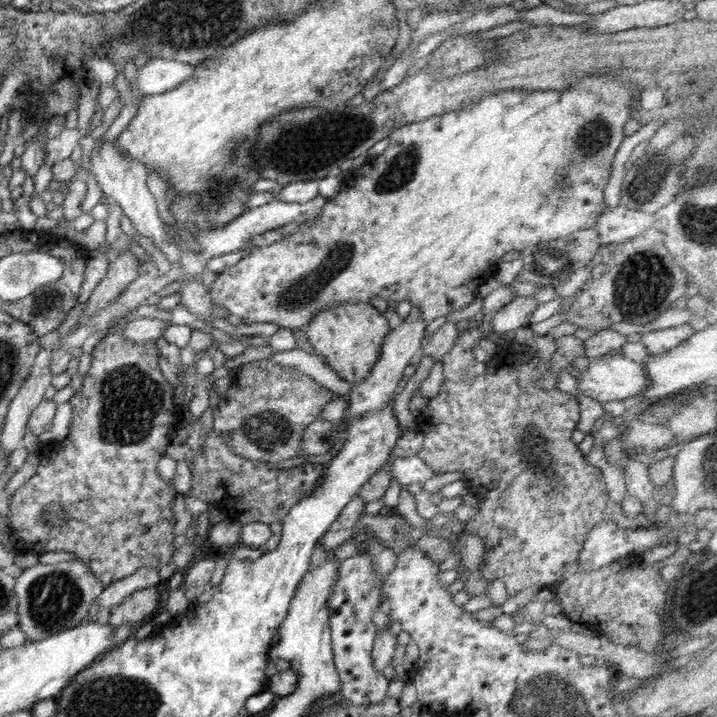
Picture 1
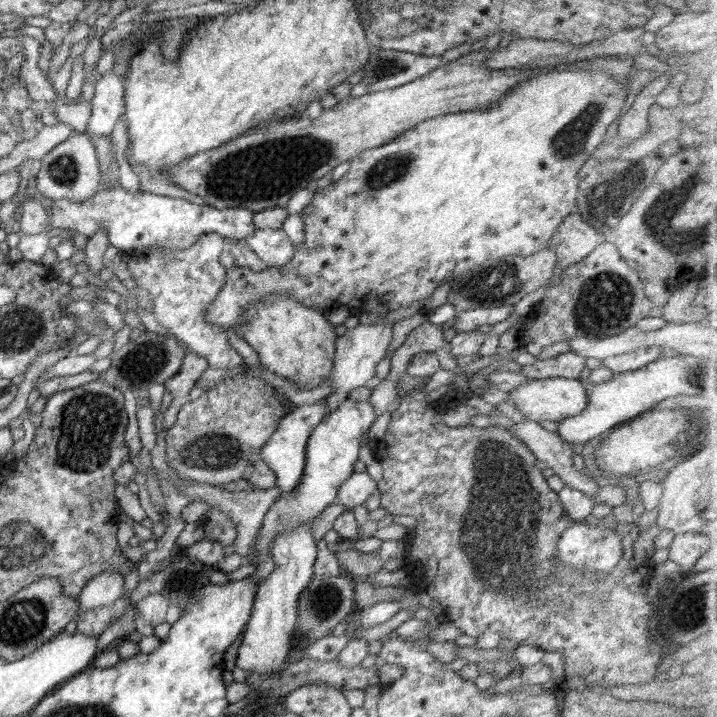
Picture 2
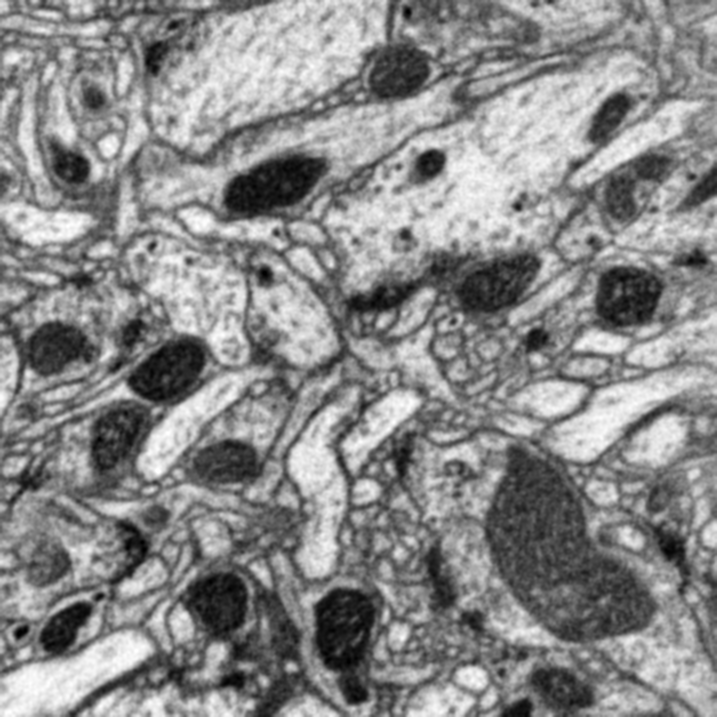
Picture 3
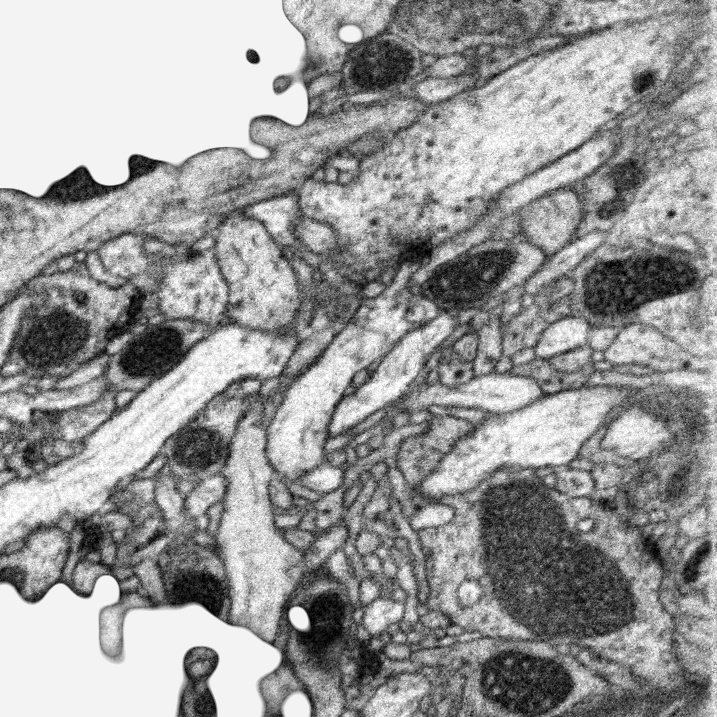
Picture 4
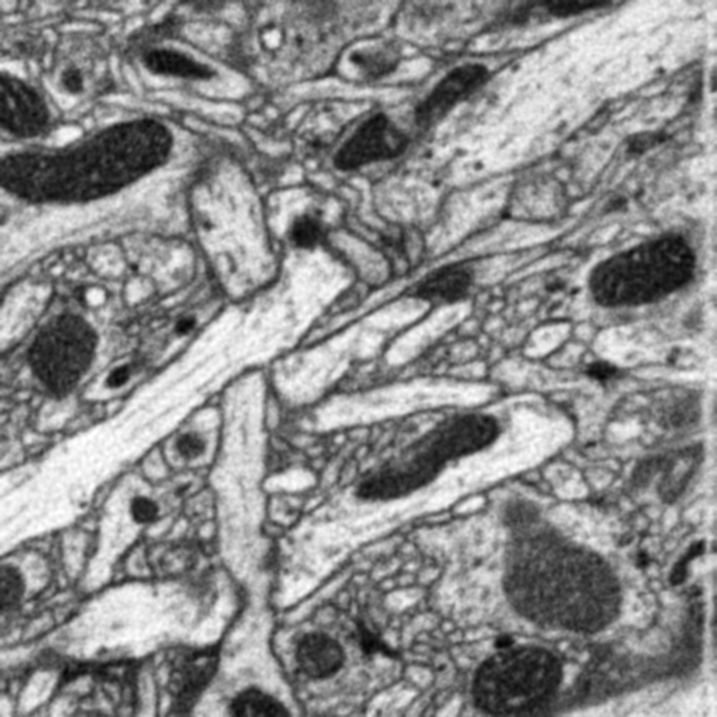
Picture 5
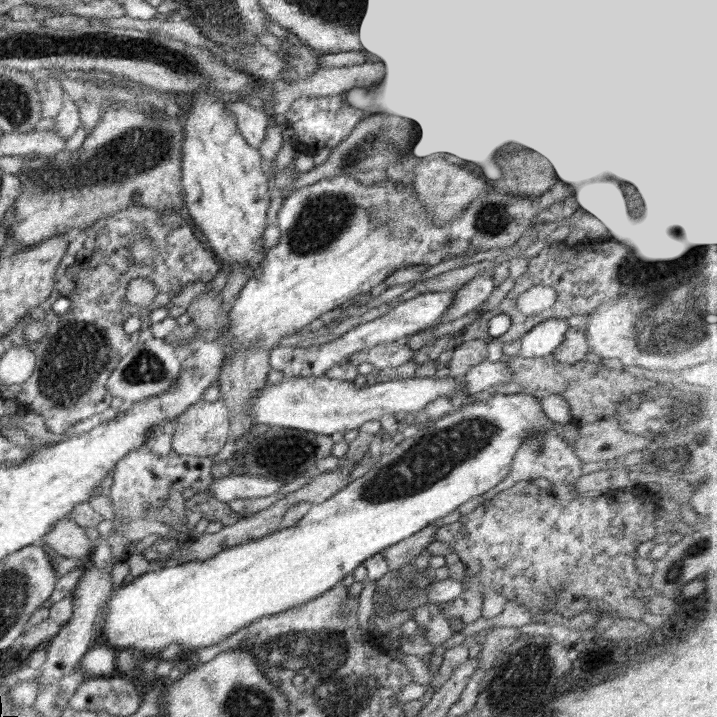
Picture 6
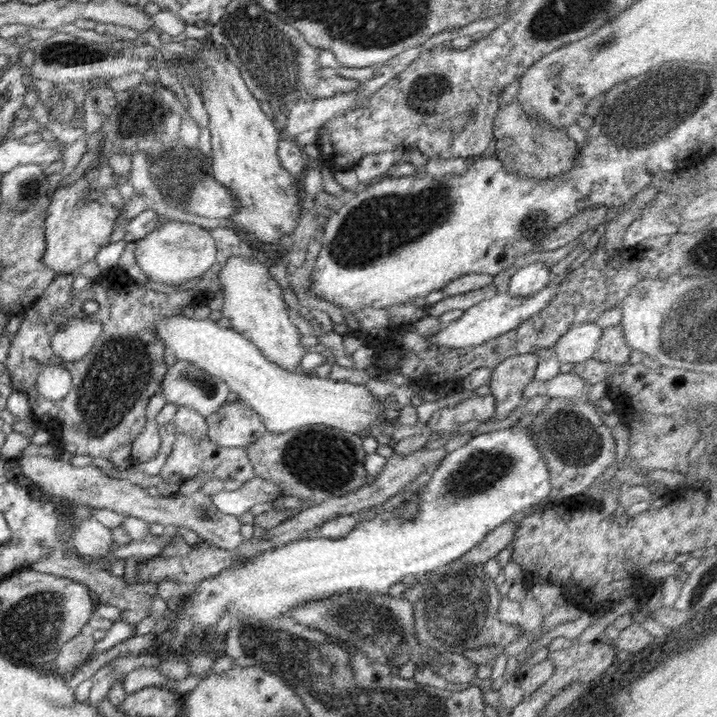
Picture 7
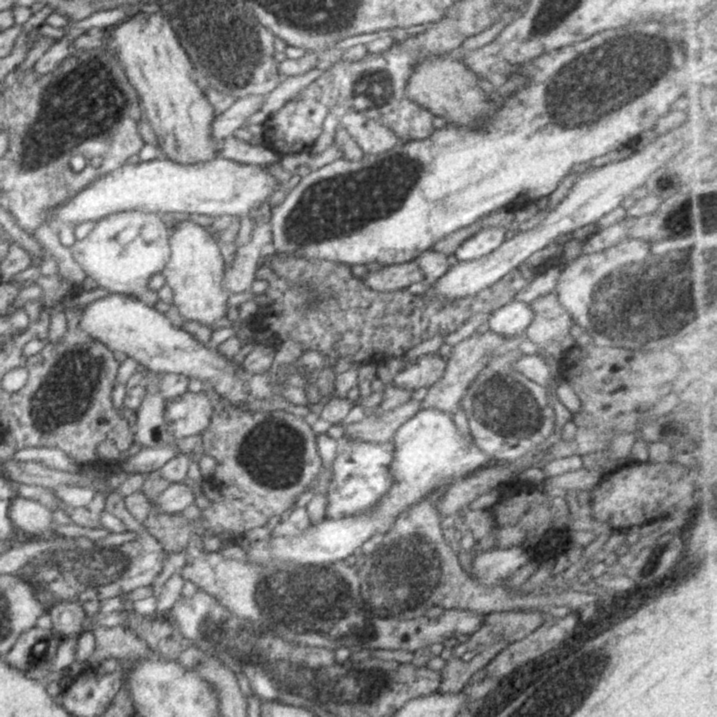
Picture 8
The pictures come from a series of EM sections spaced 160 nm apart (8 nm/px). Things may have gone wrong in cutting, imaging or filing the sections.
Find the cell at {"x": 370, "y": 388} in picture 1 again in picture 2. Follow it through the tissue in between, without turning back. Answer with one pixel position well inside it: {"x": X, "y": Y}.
{"x": 357, "y": 354}

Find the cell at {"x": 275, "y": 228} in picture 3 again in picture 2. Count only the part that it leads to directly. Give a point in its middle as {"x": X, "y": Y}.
{"x": 131, "y": 222}

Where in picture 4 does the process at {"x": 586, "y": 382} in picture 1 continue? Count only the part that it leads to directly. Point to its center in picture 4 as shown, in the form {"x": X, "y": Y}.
{"x": 502, "y": 394}

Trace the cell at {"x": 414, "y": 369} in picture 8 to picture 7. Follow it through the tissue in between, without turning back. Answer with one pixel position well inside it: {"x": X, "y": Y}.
{"x": 446, "y": 421}

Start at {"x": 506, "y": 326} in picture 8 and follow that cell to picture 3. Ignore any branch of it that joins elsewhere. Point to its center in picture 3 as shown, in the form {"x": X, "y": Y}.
{"x": 593, "y": 340}

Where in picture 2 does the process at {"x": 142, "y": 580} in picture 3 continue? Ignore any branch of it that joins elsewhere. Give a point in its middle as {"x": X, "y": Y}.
{"x": 106, "y": 589}

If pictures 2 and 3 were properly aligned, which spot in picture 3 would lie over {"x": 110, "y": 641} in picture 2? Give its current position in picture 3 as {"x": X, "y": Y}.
{"x": 140, "y": 655}

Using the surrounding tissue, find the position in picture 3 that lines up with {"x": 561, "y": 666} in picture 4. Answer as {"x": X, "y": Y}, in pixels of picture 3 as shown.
{"x": 591, "y": 668}

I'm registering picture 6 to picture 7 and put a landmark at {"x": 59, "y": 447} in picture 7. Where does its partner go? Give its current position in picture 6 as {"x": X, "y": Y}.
{"x": 19, "y": 429}

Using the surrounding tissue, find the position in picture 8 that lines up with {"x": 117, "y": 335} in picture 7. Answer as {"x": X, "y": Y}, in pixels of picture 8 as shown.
{"x": 72, "y": 332}

